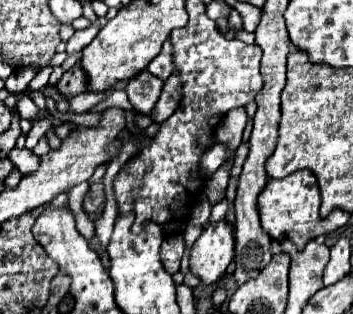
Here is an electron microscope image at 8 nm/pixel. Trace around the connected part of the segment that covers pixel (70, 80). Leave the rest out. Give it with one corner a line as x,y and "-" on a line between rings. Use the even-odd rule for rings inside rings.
76,64
68,72
64,72
64,76
56,84
56,90
64,96
70,96
70,98
76,94
82,94
86,90
86,74
84,74
82,66

